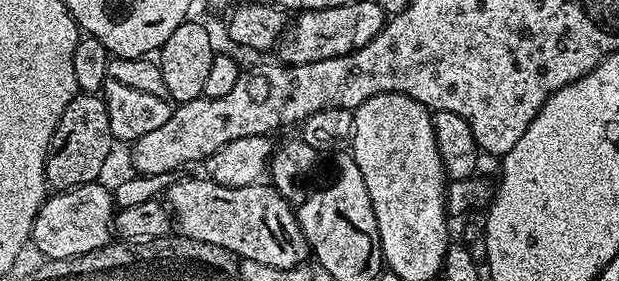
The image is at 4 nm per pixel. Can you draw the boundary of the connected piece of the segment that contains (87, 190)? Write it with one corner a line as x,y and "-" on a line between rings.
96,181
51,194
34,218
33,246
38,246
50,259
74,261
78,255
111,242
115,214
115,196

